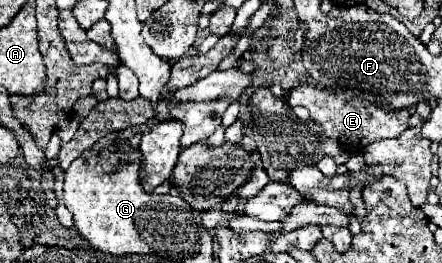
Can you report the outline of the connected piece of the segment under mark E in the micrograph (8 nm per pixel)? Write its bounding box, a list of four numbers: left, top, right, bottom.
[286,85,410,153]

